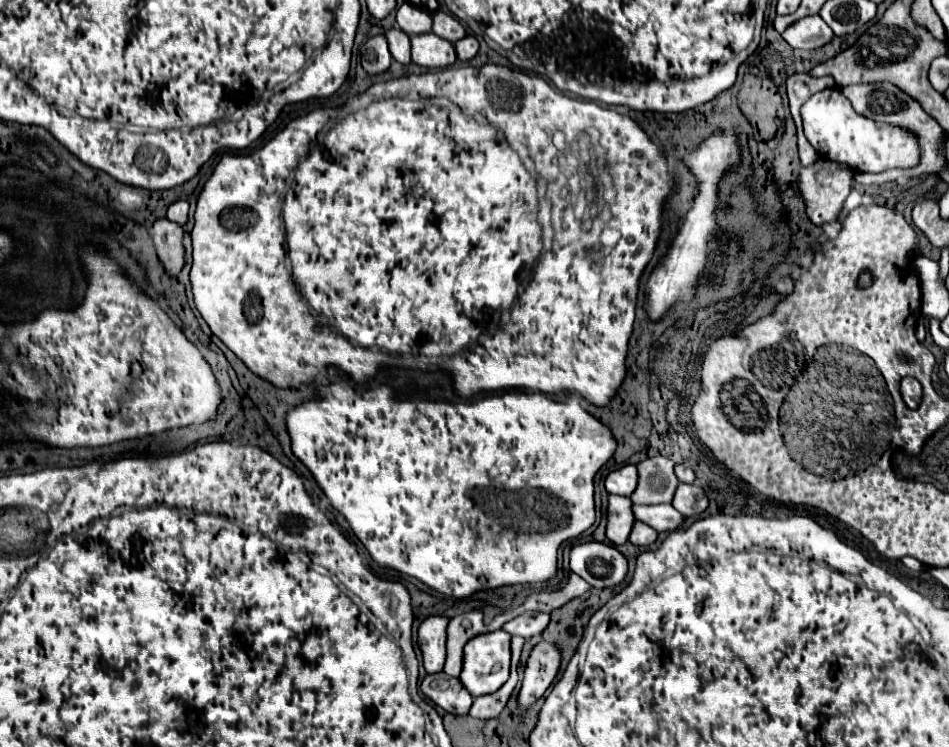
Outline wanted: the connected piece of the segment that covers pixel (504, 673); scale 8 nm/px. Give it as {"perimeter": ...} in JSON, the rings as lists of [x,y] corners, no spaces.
{"perimeter":[[[492,631],[478,635],[464,647],[464,667],[460,673],[462,685],[474,695],[498,691],[510,673],[510,637],[508,633]]]}

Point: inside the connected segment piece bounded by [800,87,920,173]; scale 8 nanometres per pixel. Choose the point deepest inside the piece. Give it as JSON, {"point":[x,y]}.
{"point":[836,131]}

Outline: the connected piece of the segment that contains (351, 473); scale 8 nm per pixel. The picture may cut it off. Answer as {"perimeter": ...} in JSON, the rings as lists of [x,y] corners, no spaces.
{"perimeter":[[[334,383],[322,399],[288,413],[286,425],[294,455],[310,469],[372,559],[458,599],[480,589],[542,583],[554,577],[560,543],[578,537],[594,523],[592,479],[616,449],[610,429],[588,415],[580,399],[568,397],[562,403],[544,393],[522,391],[478,401],[434,403],[398,401],[386,385],[356,393],[352,387]]]}

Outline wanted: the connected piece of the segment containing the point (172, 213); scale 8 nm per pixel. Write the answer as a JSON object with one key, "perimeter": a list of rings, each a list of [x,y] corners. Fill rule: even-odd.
{"perimeter":[[[180,199],[180,201],[174,201],[170,207],[168,207],[168,215],[166,215],[170,221],[178,223],[178,225],[184,225],[186,219],[188,219],[188,201]]]}

